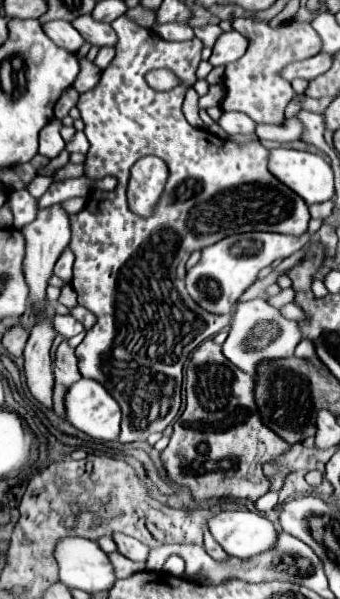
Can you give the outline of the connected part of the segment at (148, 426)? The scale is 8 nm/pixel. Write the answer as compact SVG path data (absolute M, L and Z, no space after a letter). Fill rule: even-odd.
M128 16L116 18L112 22L112 28L118 34L116 56L112 64L102 72L98 86L80 96L78 109L85 124L83 131L90 144L86 154L86 174L90 178L114 176L118 180L118 186L112 192L92 192L88 196L86 208L78 214L72 214L70 248L76 256L72 288L78 294L78 304L86 306L98 318L76 348L80 374L84 378L100 382L120 404L122 432L118 440L136 442L146 440L152 432L162 432L176 418L180 410L182 368L186 358L204 340L216 336L230 322L230 316L208 314L188 296L184 288L184 266L190 254L238 232L280 232L302 236L308 228L310 212L306 202L296 192L292 192L286 184L268 172L268 150L258 140L236 146L234 142L222 140L208 130L198 130L186 122L182 114L182 100L186 88L196 82L194 72L202 50L202 42L198 38L170 42L160 38L152 28L138 26ZM154 68L168 68L182 80L182 84L168 92L152 90L146 84L144 74ZM148 154L162 158L168 166L170 176L154 216L144 220L128 210L126 184L130 166Z

